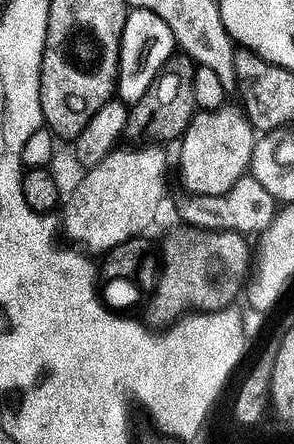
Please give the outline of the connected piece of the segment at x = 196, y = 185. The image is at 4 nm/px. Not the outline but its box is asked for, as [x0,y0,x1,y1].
[179,106,258,196]

